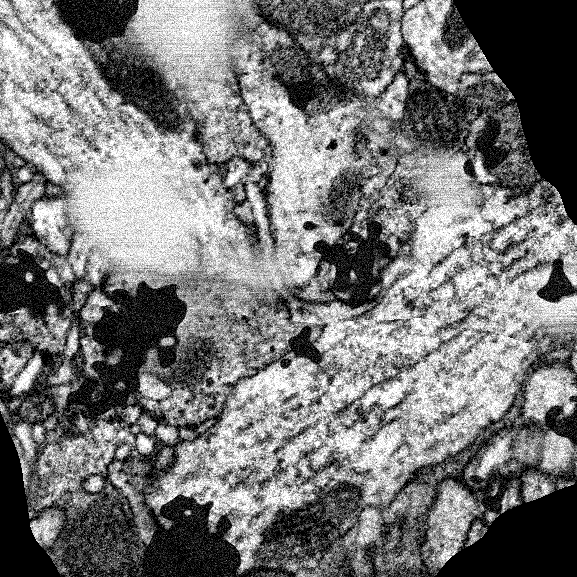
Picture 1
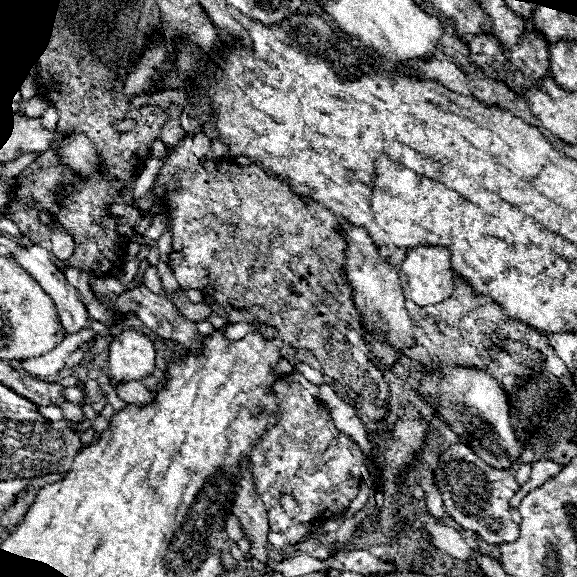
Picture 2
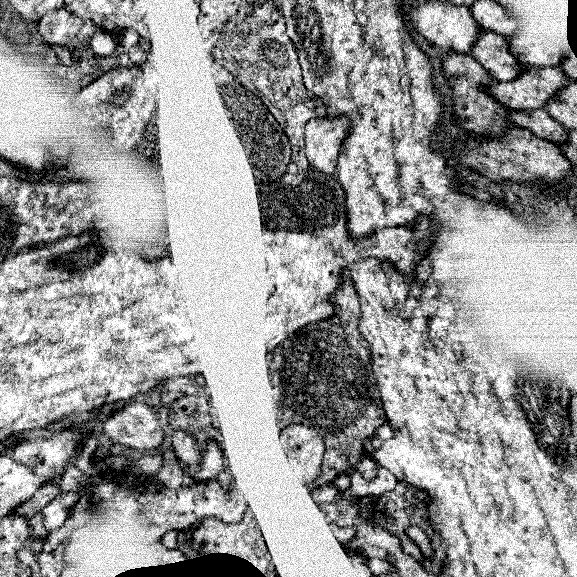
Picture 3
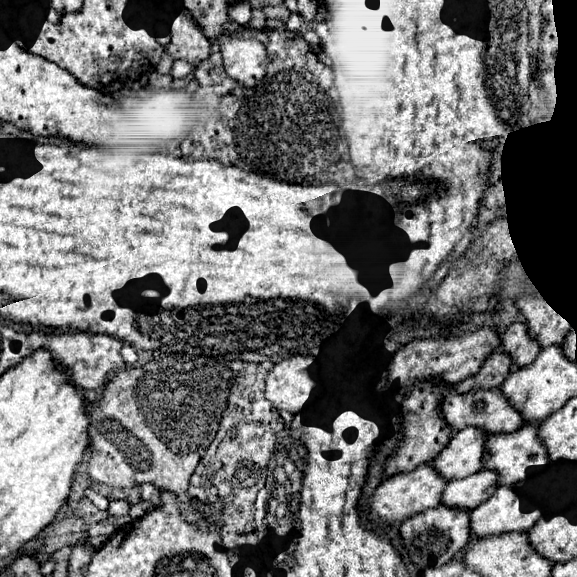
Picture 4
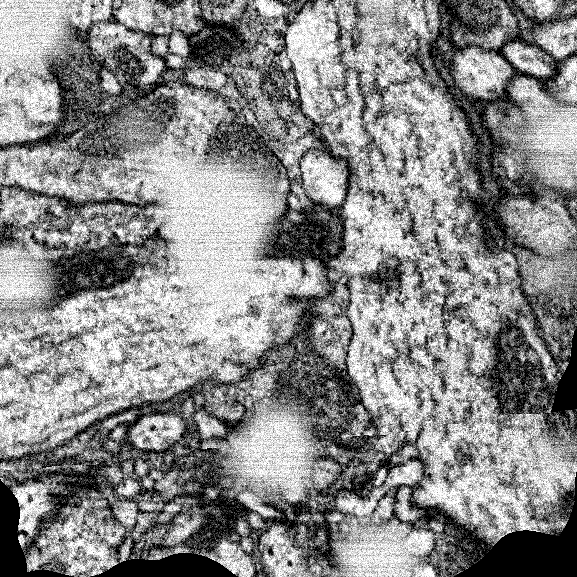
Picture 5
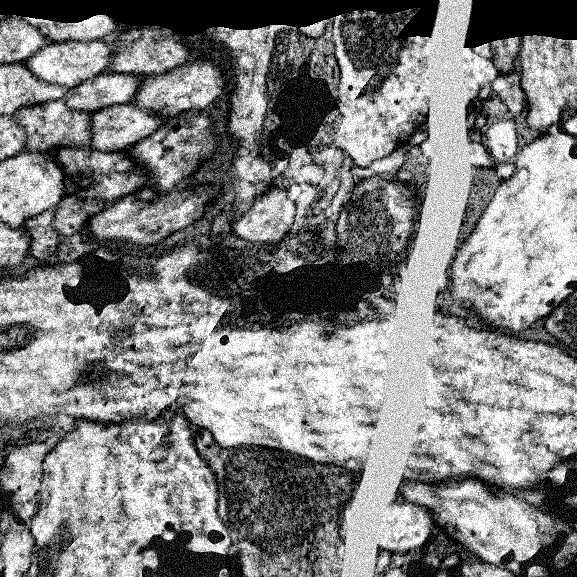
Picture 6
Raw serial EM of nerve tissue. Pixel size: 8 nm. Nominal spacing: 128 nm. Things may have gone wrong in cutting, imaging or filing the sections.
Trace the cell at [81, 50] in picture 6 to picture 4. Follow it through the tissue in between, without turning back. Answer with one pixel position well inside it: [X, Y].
[507, 511]

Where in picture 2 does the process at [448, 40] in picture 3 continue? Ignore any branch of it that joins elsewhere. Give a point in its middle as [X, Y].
[570, 114]

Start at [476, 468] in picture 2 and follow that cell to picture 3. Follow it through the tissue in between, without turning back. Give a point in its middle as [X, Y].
[59, 27]

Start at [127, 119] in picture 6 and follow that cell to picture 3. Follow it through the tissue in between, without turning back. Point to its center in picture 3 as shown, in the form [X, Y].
[493, 50]

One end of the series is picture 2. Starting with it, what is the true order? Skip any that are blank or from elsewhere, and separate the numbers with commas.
2, 1, 5, 3, 4, 6

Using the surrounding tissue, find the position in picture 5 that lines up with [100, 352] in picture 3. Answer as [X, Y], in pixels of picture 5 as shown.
[136, 360]

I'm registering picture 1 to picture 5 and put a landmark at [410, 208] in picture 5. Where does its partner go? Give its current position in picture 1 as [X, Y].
[404, 366]

